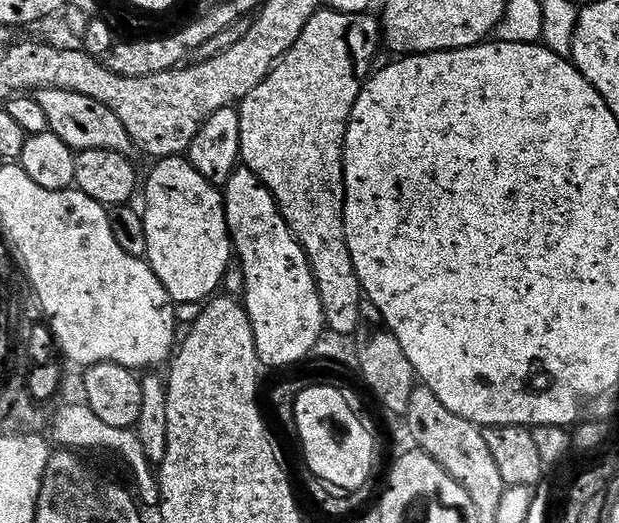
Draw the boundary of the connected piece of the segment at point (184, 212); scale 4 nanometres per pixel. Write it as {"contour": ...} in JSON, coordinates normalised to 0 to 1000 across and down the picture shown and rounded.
{"contour":[[[273,296],[252,312],[237,342],[237,398],[228,403],[237,463],[234,495],[276,562],[278,579],[326,581],[352,558],[347,554],[359,545],[373,495],[376,503],[360,369],[310,315],[307,302]]]}

